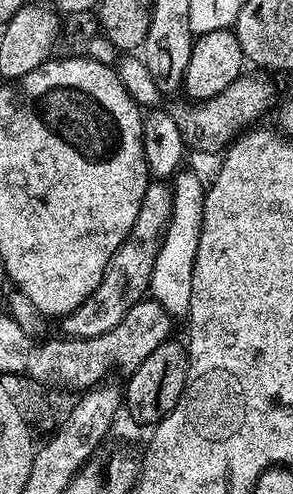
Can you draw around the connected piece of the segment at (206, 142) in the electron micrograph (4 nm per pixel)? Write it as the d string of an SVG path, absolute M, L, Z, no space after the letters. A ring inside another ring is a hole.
M255 72L259 74L244 73L225 88L223 92L219 92L217 96L206 99L205 101L193 100L186 102L184 99L177 101L173 106L168 107L170 116L177 125L177 129L181 132L182 140L186 147L194 150L205 152L220 153L231 144L240 134L250 129L273 104L275 100L275 84L269 78L271 77L265 72Z

